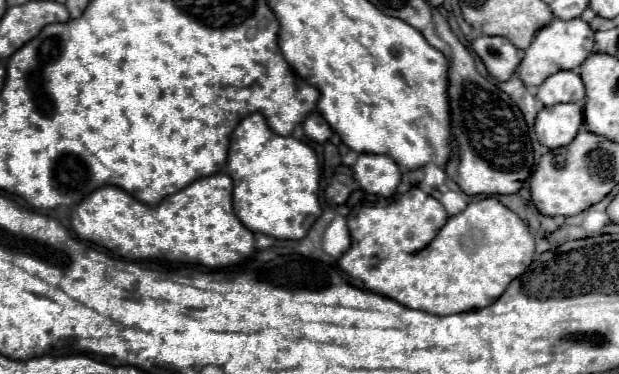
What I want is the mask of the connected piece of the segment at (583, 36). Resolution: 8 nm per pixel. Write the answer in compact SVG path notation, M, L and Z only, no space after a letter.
M554 18L546 28L540 28L536 32L530 48L524 52L518 74L526 86L540 86L554 72L578 68L592 54L592 48L594 48L594 30L590 28L588 22L580 18L572 20Z

